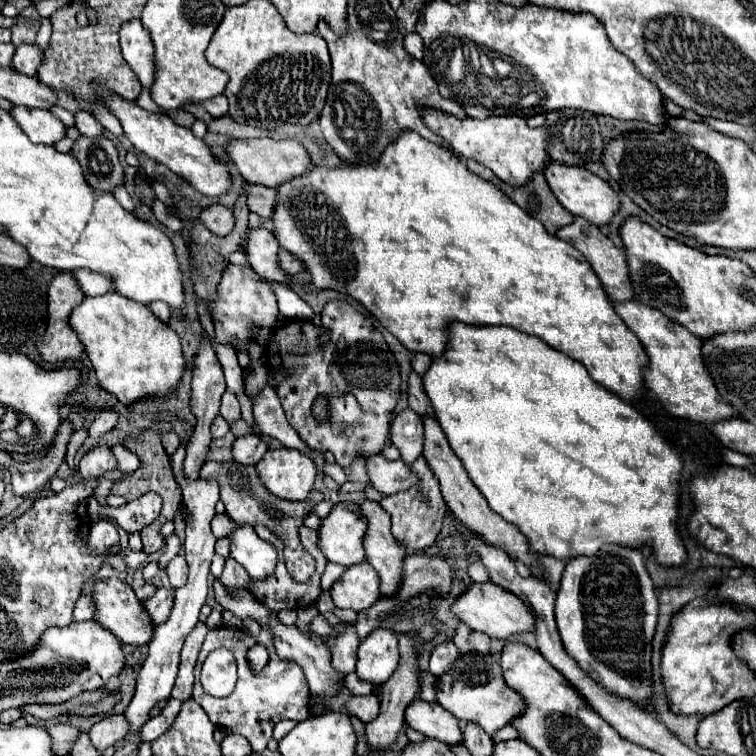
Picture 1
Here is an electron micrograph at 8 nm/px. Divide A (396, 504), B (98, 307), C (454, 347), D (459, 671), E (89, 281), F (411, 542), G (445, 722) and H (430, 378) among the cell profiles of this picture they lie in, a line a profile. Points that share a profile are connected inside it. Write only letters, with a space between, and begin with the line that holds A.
A F
B
C H
D
E
G

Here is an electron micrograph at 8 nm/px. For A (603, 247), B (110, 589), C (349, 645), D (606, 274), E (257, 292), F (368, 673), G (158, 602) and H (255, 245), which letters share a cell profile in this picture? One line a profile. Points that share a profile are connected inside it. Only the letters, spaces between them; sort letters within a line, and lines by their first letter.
A D
B
C
E
F
G
H

